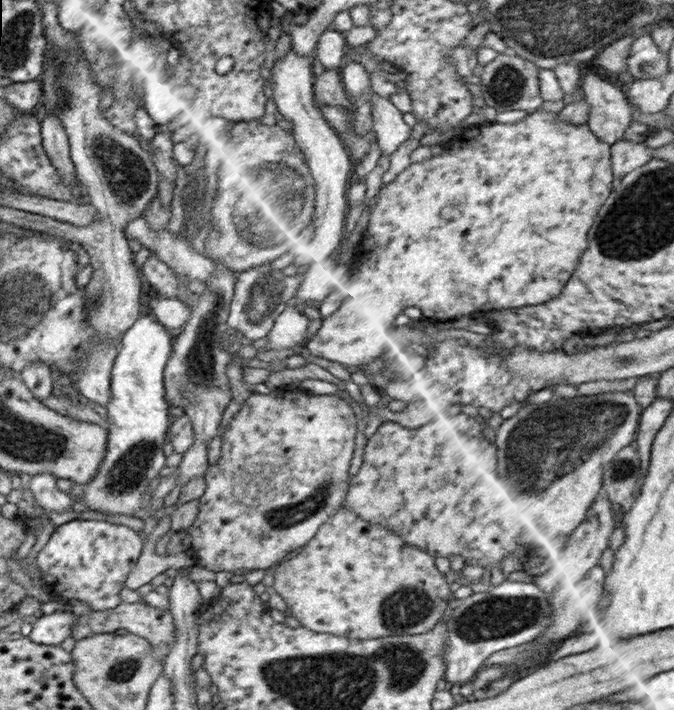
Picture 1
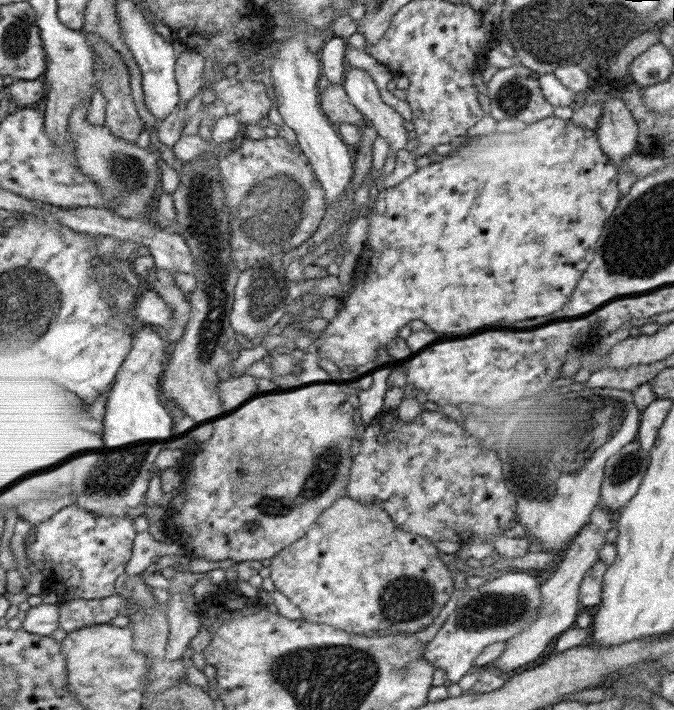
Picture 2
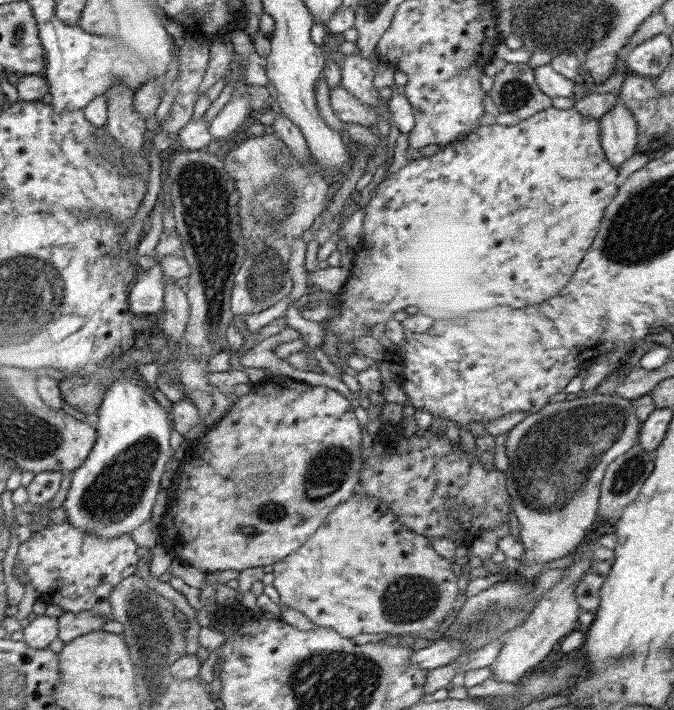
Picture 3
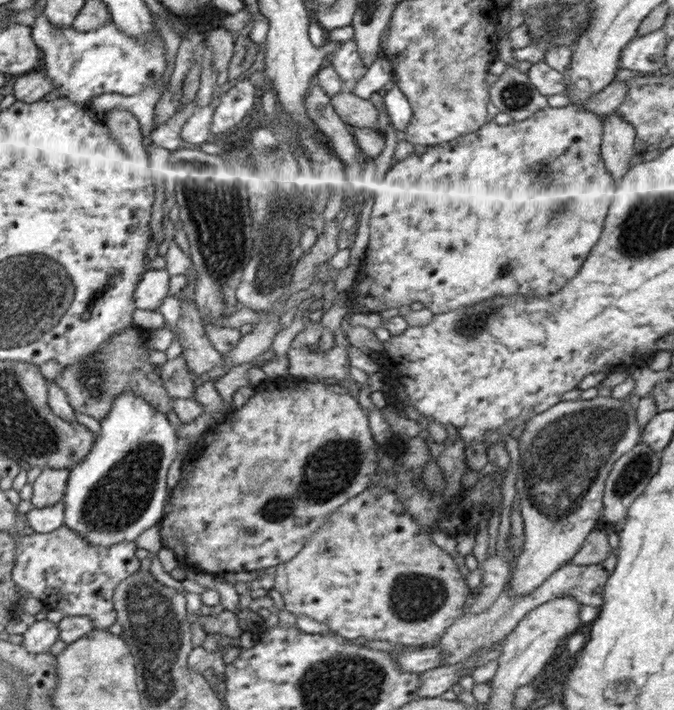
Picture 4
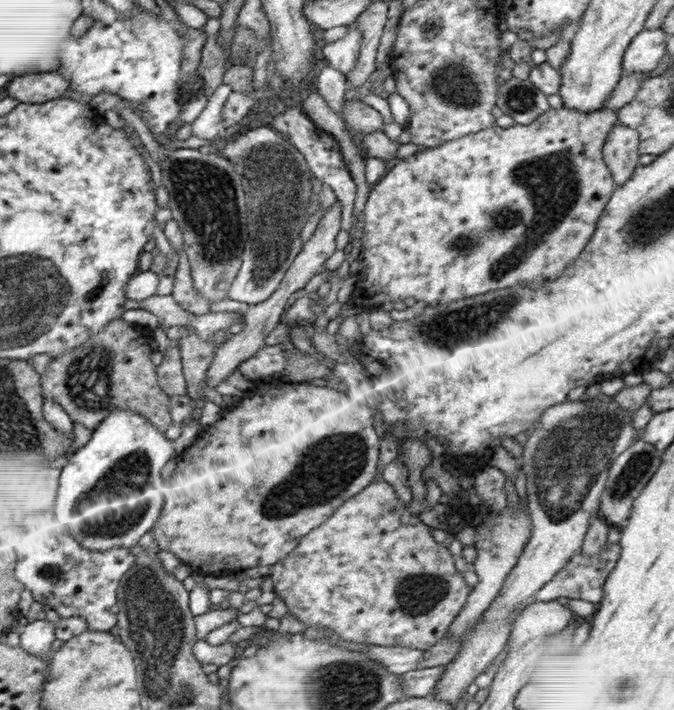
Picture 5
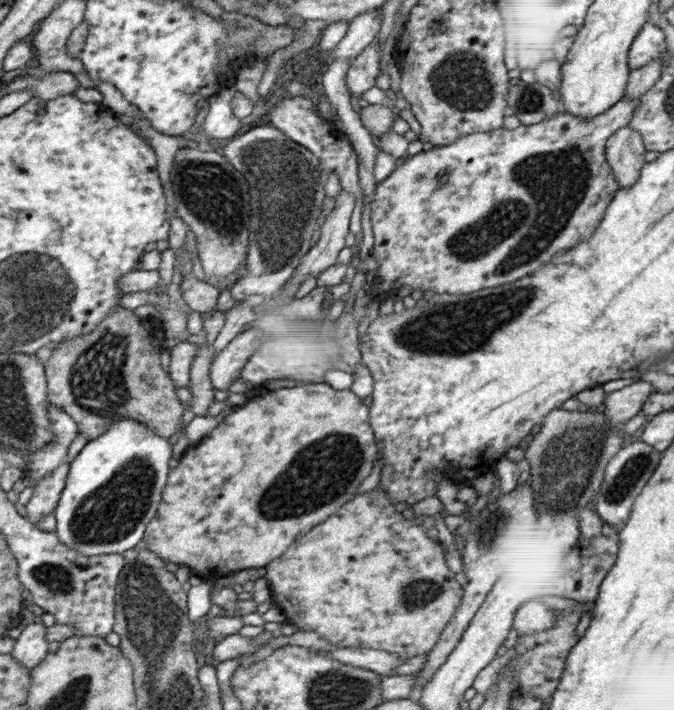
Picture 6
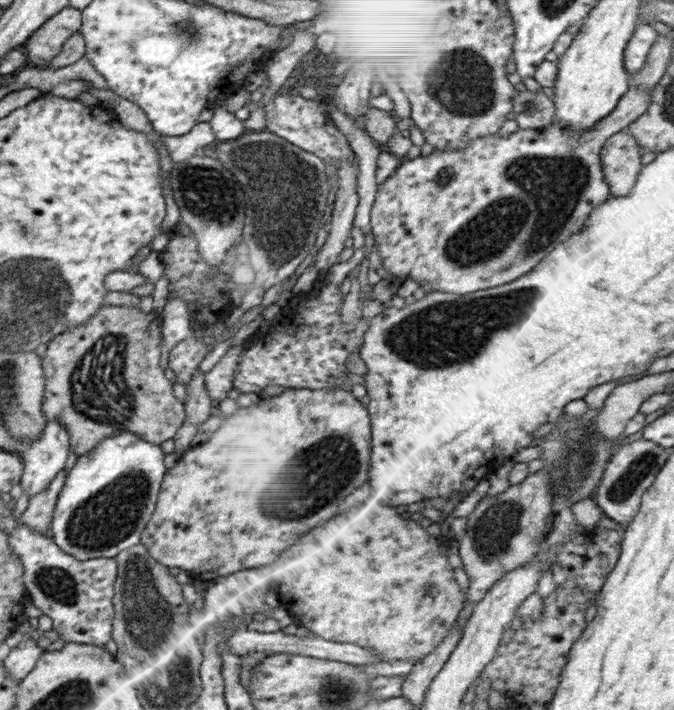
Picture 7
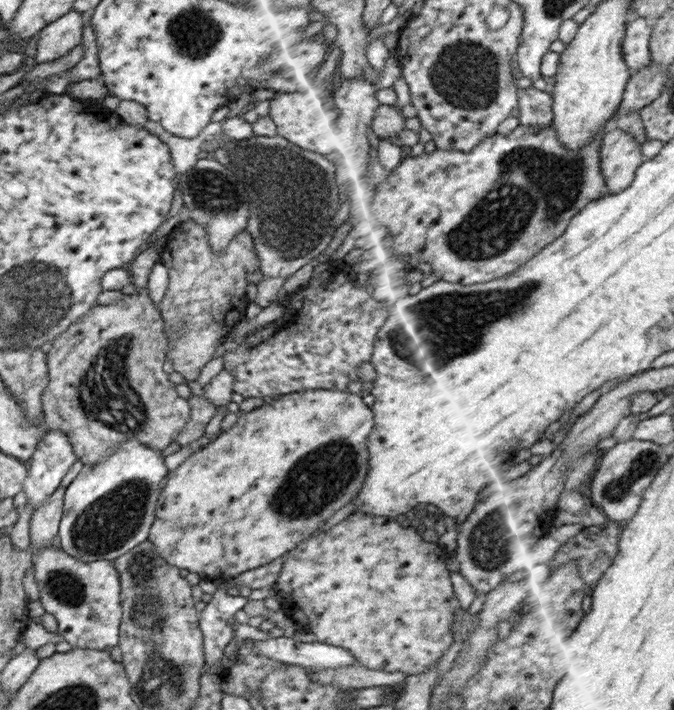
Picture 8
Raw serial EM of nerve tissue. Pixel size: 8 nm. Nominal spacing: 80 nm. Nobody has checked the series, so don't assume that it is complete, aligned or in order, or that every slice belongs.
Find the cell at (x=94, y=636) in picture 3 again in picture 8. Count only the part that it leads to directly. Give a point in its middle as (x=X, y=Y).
(x=78, y=709)

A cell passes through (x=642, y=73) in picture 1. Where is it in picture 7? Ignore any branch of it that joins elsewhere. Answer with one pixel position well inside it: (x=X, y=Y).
(x=644, y=38)

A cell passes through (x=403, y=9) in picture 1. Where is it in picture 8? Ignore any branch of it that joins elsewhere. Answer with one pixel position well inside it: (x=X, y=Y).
(x=458, y=70)

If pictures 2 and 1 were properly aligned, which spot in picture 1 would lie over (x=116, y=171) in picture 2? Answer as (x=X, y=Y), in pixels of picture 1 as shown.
(x=118, y=169)

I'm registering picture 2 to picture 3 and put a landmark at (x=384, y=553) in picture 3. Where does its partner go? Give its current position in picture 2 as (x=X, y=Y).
(x=383, y=549)

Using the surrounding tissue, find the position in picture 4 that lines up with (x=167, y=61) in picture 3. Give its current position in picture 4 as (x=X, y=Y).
(x=163, y=61)

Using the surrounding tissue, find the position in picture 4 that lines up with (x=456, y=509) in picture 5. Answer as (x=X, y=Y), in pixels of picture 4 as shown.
(x=456, y=511)

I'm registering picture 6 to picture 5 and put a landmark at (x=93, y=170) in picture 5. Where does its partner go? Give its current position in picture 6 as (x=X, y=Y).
(x=97, y=168)

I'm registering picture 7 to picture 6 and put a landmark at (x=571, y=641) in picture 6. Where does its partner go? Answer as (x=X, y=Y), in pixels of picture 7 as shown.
(x=574, y=638)

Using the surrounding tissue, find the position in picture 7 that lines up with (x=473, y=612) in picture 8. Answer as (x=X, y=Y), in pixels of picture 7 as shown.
(x=474, y=605)

